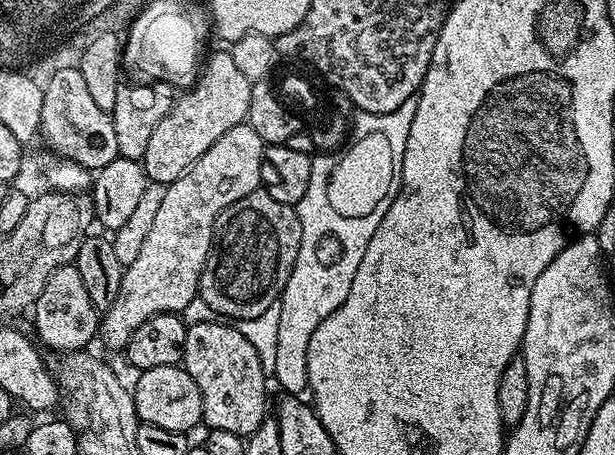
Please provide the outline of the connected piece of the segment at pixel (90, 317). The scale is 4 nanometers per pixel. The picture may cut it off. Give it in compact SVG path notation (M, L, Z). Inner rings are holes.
M76 265L55 269L55 273L47 277L43 293L39 293L31 308L32 315L33 323L37 326L36 338L42 344L45 342L53 353L84 351L90 346L89 342L99 335L99 312L95 305L91 305L91 297L87 297L87 288L83 286L83 277L79 277Z

